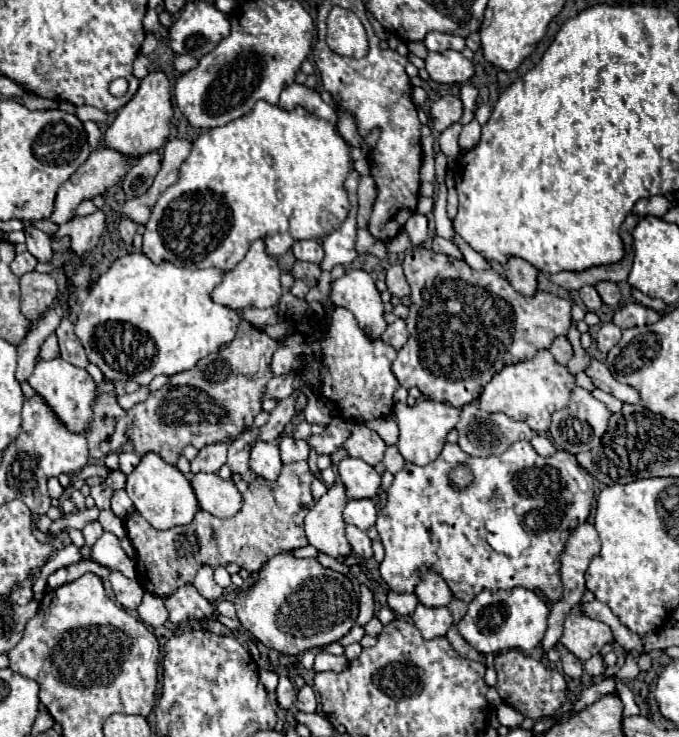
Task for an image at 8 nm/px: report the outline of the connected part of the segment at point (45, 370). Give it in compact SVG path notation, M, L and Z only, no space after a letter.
M50 359L50 361L38 361L34 367L34 373L28 379L34 393L38 393L50 409L54 409L54 415L70 429L72 433L84 435L86 429L90 429L90 417L94 417L92 401L94 401L94 379L86 373L86 369L74 367L64 359Z

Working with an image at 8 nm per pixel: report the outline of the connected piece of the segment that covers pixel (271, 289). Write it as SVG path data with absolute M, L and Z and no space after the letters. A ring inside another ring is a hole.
M258 239L250 245L246 257L232 271L224 273L222 283L212 291L212 301L226 305L234 311L242 311L246 307L266 309L266 307L276 307L280 303L282 293L284 293L284 289L280 285L280 267L274 257L266 255L264 241Z

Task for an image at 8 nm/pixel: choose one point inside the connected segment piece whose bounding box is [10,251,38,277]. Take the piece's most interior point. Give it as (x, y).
(24, 262)

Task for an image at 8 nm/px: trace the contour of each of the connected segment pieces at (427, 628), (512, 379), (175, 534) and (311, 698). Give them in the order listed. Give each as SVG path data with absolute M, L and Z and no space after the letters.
M418 603L412 619L424 639L444 637L452 625L452 615L450 615L448 607L434 607L432 609L432 607L424 607Z
M542 349L532 359L516 365L506 365L500 373L496 373L478 397L478 407L486 413L506 413L510 419L524 421L532 431L544 435L550 427L550 415L568 403L570 391L574 387L576 381L568 369L564 365L558 365L552 355Z
M306 461L290 463L282 467L278 481L266 481L256 477L248 489L242 493L242 509L230 519L218 519L208 511L198 511L200 525L196 519L190 525L158 531L140 513L130 513L124 521L128 537L136 549L136 575L138 583L158 597L172 595L180 585L192 583L196 571L202 565L226 567L238 563L242 569L256 573L270 557L278 553L292 551L296 547L308 545L304 535L304 515L308 507L314 505L310 483L314 475L308 469Z
M302 687L298 691L298 701L296 701L296 707L298 711L304 711L304 713L314 713L316 707L318 707L318 701L316 701L316 693L312 691L312 687Z

